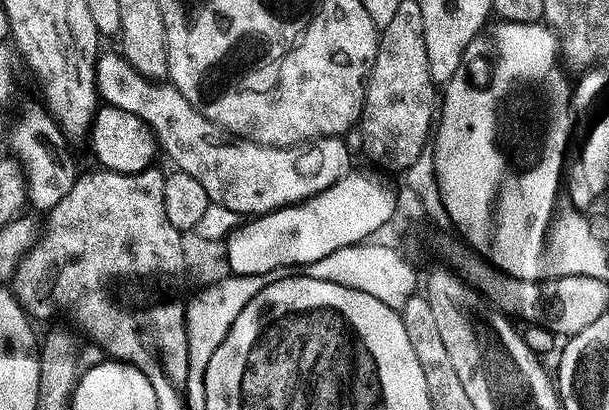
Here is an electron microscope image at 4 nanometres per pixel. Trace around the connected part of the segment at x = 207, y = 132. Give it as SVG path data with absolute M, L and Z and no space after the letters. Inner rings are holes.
M106 54L99 59L97 82L99 97L109 107L136 114L154 131L161 151L170 155L173 167L192 174L204 186L211 204L226 207L240 218L257 218L304 204L336 186L352 171L345 139L323 138L297 148L265 148L256 140L233 136L208 122L177 88L141 76L121 54Z

